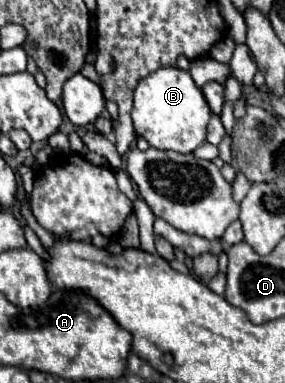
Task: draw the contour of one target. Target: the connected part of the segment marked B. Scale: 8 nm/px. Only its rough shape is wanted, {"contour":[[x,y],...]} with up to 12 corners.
{"contour":[[158,69],[134,91],[134,129],[192,153],[210,113],[190,73]]}

